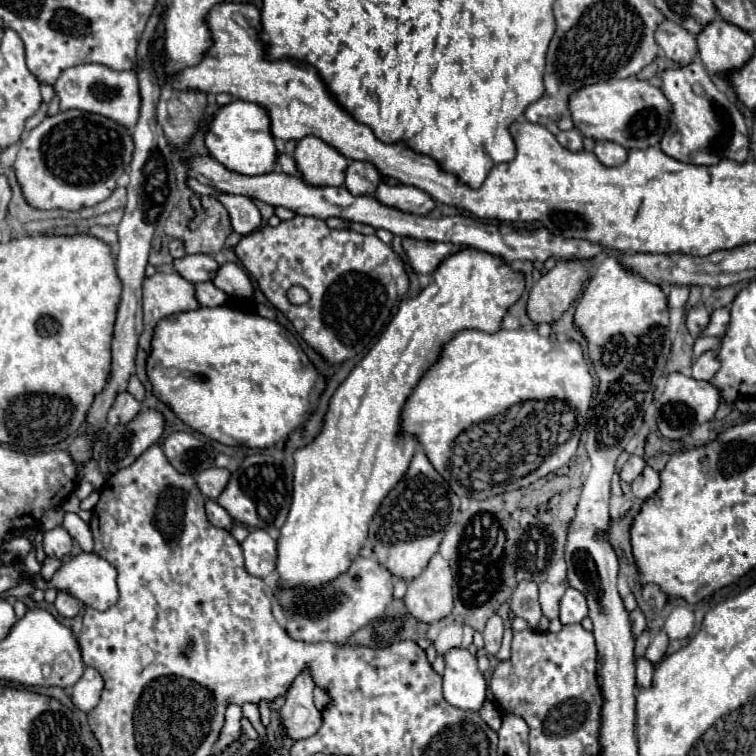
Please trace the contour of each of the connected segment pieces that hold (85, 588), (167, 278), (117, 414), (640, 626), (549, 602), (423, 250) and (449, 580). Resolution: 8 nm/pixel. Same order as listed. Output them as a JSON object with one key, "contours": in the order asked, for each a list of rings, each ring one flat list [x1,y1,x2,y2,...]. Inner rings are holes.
{"contours":[[[79,553,75,557,71,557,67,563,63,563,49,581,43,579,43,575,31,575,29,571,23,573,21,581,31,581,37,589,55,589,71,593,77,601,81,601,85,607,93,607,97,611,107,611,109,607,115,605,115,601,119,599,119,591,117,591,117,583,115,583,115,569,103,561,99,555,95,553]],[[157,271,151,277,145,277,143,281,143,323,145,329,139,337,139,347,143,351,149,351,153,327,159,319,179,313,197,309,199,303,195,301,193,285,179,277,177,273,163,273]],[[123,391,123,393,119,393,119,397,115,399,113,407,109,409,107,421,109,421,111,427,115,427,115,425,125,425,125,423,131,421,139,411,141,411,139,401,135,401,127,391]],[[641,609,631,611,631,613,629,613,629,621,631,621,631,631,633,631,633,637,637,639,637,637,639,637,639,635,647,629,647,625,645,625,645,617,643,617]],[[541,583,539,585,539,603,543,609,543,615,551,621,557,619,559,615,559,599,563,597,565,587,563,585,551,585,551,583]],[[403,237,401,241,403,251,409,259,409,265,417,275,429,275,435,271,435,267,453,251,459,247,453,243,433,243,433,241,419,241,411,237]],[[435,553,425,571,409,583,403,601,409,613,423,623,435,623,451,613,453,573,439,553]]]}

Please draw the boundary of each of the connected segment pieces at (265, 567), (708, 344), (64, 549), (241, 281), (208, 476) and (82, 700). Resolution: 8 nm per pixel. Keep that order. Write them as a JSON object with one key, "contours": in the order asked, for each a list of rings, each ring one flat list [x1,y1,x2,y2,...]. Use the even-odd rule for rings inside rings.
{"contours":[[[253,529,241,543,245,555,245,569,249,575,267,577,277,567,277,541,263,529]],[[697,337,695,339,695,347,693,347,693,359,697,359,699,355,703,355,709,349,717,349,721,339,709,339,709,337]],[[55,527,43,533,43,551,49,557,55,557,55,559,65,557,67,553,71,553,71,545,73,545,73,539,63,527]],[[223,263,213,277,213,285,231,297,251,297,253,293,247,273,237,263]],[[209,467,197,475,197,487,207,499,217,499,229,481,229,471,219,467]],[[85,667,83,677,71,689,71,701,77,709,89,713,99,703,101,691,103,691,103,679,95,669]]]}

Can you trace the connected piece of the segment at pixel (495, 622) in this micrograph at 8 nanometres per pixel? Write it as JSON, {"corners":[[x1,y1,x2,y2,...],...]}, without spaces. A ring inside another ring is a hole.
{"corners":[[493,615,487,621,487,627,483,631,483,639,485,639,485,651,489,657,495,657,499,647,501,647,501,639,503,639,503,621,499,615]]}

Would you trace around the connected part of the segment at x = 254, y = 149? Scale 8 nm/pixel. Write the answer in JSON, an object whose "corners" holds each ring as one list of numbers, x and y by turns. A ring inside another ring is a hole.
{"corners":[[235,99,229,105,223,105,215,111,207,131,205,131,205,145,209,155,225,165,229,171,241,175,263,175,273,171,273,163,277,157,277,149,273,143,273,135,269,131,269,115,263,107]]}

